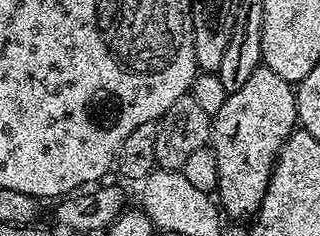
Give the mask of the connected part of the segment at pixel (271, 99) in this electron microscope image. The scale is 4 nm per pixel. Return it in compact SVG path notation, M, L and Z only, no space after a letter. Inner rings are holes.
M260 66L248 77L240 90L229 93L212 118L212 147L220 178L216 196L227 217L242 220L253 217L264 202L274 164L280 150L298 124L298 97L295 85L288 83L276 70Z

